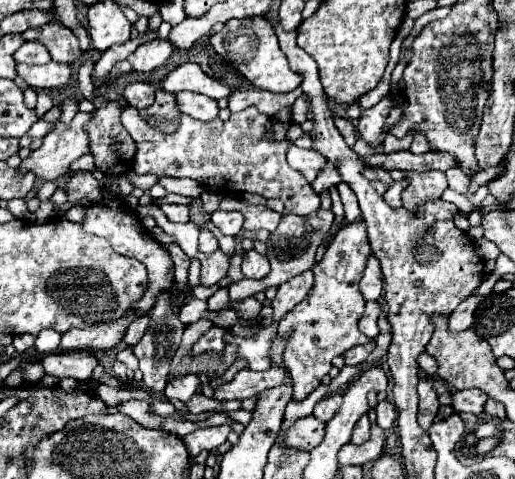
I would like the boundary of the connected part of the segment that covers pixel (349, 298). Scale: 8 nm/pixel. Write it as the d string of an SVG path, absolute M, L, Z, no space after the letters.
M363 220L343 226L331 240L323 260L317 262L313 268L315 284L311 292L279 322L279 334L291 334L283 360L293 380L293 402L305 400L319 386L321 378L329 374L331 360L335 356L341 356L353 346L374 341L373 338L361 334L357 328L357 322L365 308L365 300L359 294L359 282L369 254L371 246Z

